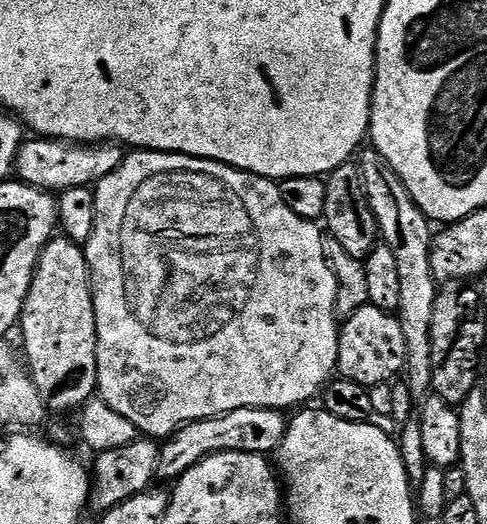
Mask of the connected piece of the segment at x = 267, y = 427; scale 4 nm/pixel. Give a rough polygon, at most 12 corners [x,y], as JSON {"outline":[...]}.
{"outline":[[240,408],[183,424],[155,456],[176,481],[220,452],[274,453],[280,408]]}

